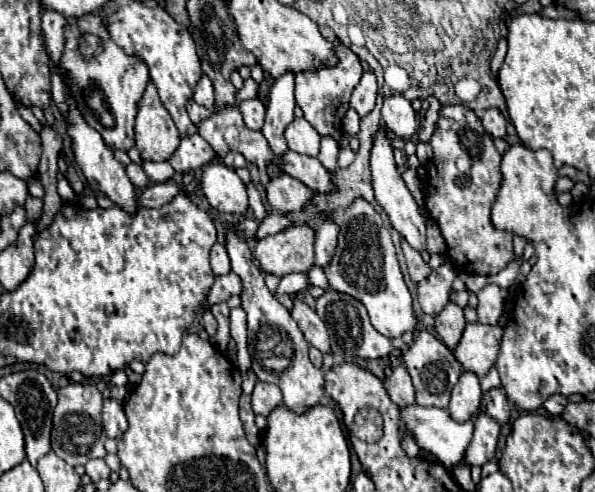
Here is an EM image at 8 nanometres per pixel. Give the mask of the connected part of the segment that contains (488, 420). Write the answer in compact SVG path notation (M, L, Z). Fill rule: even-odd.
M480 413L474 421L474 437L464 453L464 459L458 465L484 465L492 461L496 455L496 443L500 435L500 423L492 419L488 413Z

